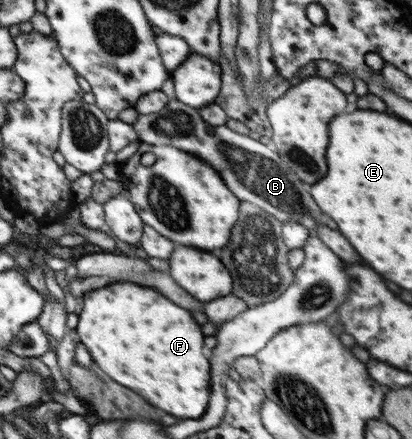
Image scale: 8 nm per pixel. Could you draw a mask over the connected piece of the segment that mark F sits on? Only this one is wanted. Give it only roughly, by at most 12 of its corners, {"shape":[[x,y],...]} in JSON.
{"shape":[[128,281],[82,297],[102,372],[176,418],[210,398],[188,310]]}

